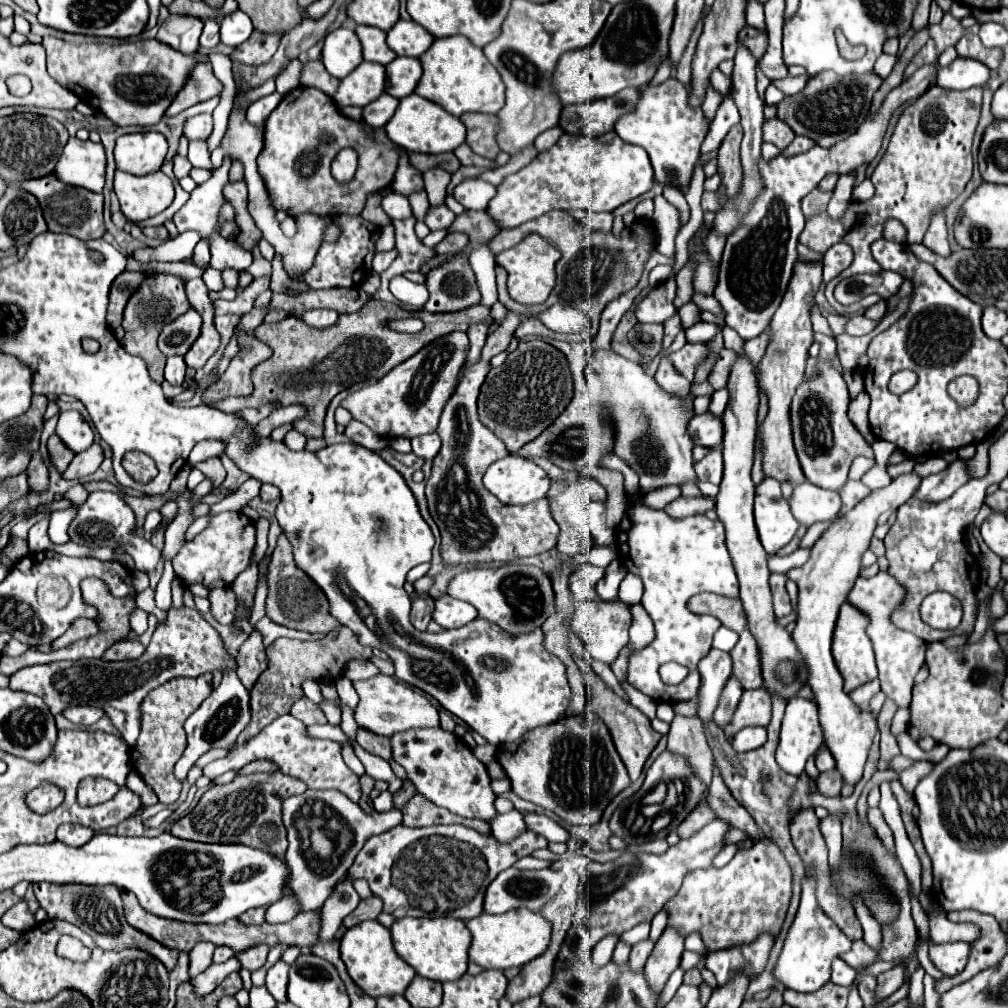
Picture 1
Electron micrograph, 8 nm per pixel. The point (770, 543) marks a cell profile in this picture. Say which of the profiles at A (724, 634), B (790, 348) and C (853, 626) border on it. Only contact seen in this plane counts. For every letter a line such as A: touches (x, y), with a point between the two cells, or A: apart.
A: apart
B: touches (773, 478)
C: apart

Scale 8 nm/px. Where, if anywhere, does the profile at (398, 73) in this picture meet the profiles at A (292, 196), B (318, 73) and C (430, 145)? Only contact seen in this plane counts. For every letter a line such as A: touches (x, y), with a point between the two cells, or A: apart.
A: apart
B: apart
C: touches (407, 95)

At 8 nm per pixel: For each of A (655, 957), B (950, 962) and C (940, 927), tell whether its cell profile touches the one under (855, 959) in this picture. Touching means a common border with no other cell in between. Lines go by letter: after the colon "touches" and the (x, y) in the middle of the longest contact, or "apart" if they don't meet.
A: apart
B: apart
C: apart

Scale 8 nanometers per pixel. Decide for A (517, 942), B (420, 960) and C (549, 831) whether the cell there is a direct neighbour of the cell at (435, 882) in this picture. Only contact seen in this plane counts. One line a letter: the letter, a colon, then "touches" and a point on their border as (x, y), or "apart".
A: touches (473, 917)
B: touches (431, 917)
C: touches (539, 834)

